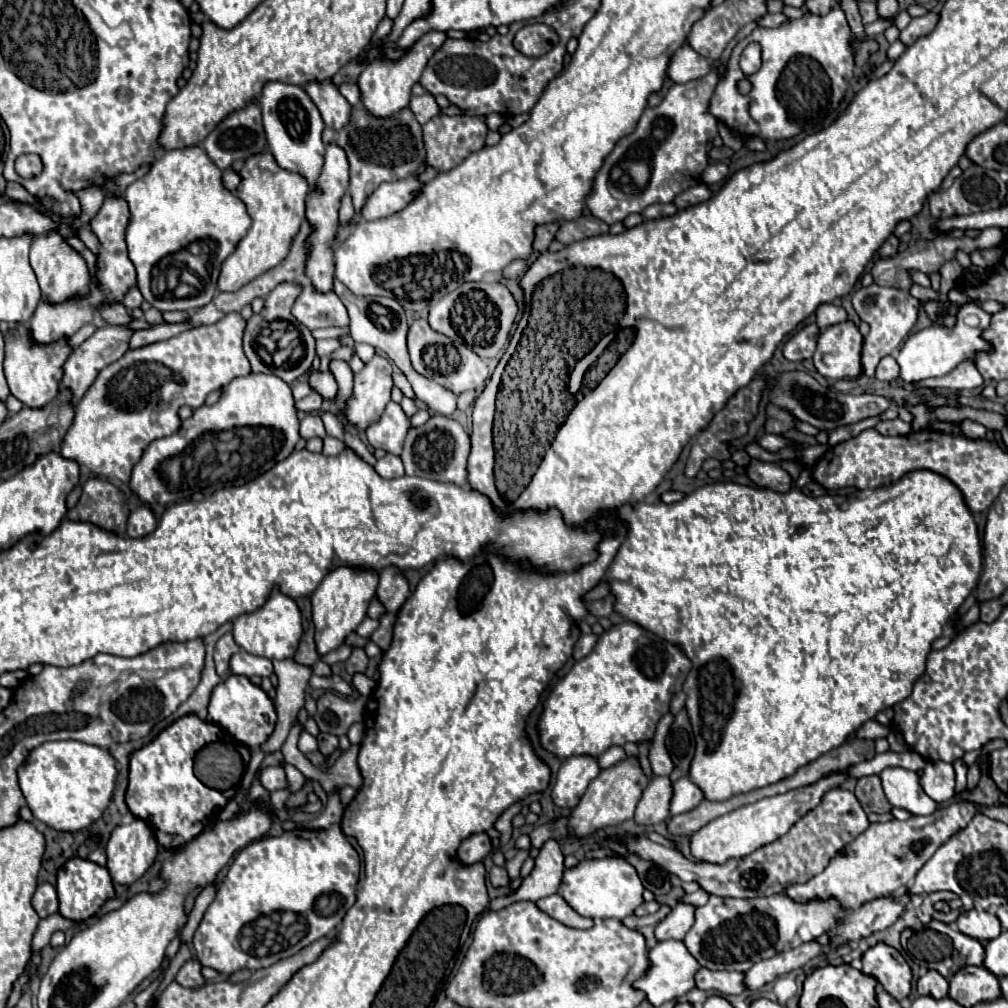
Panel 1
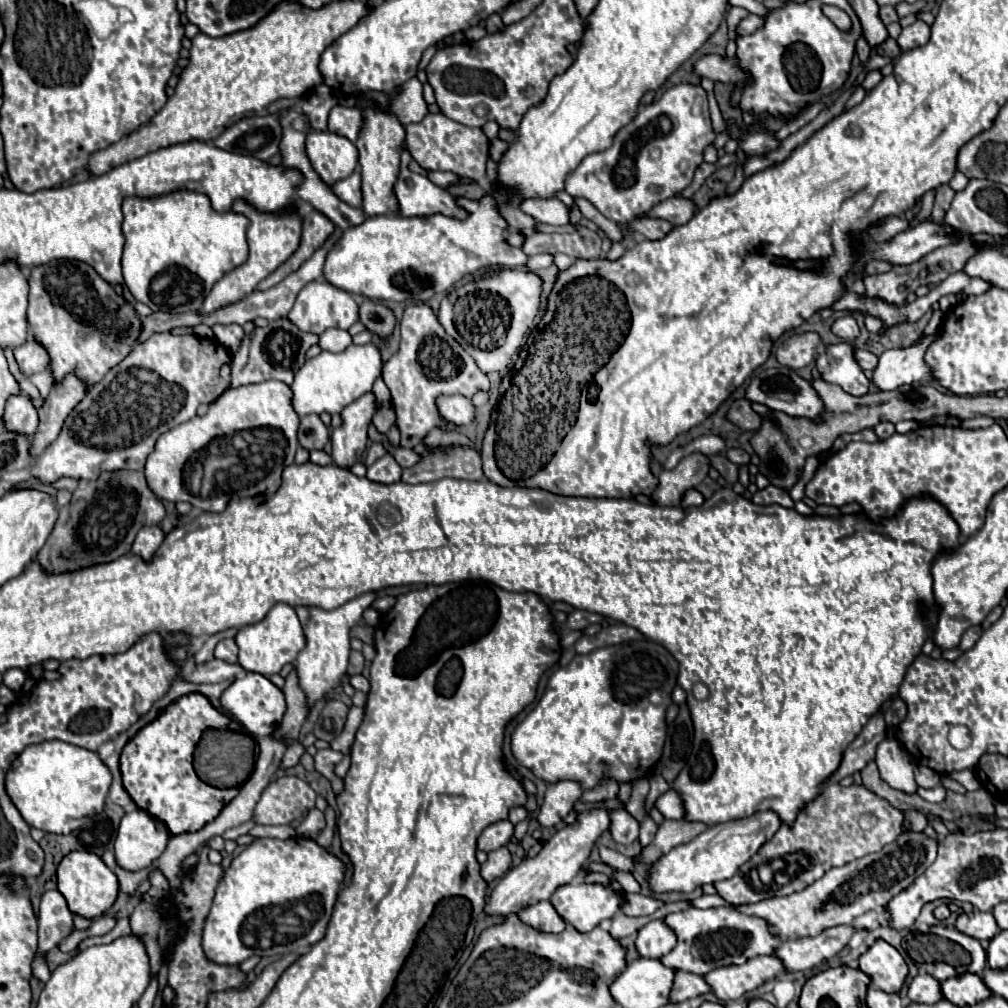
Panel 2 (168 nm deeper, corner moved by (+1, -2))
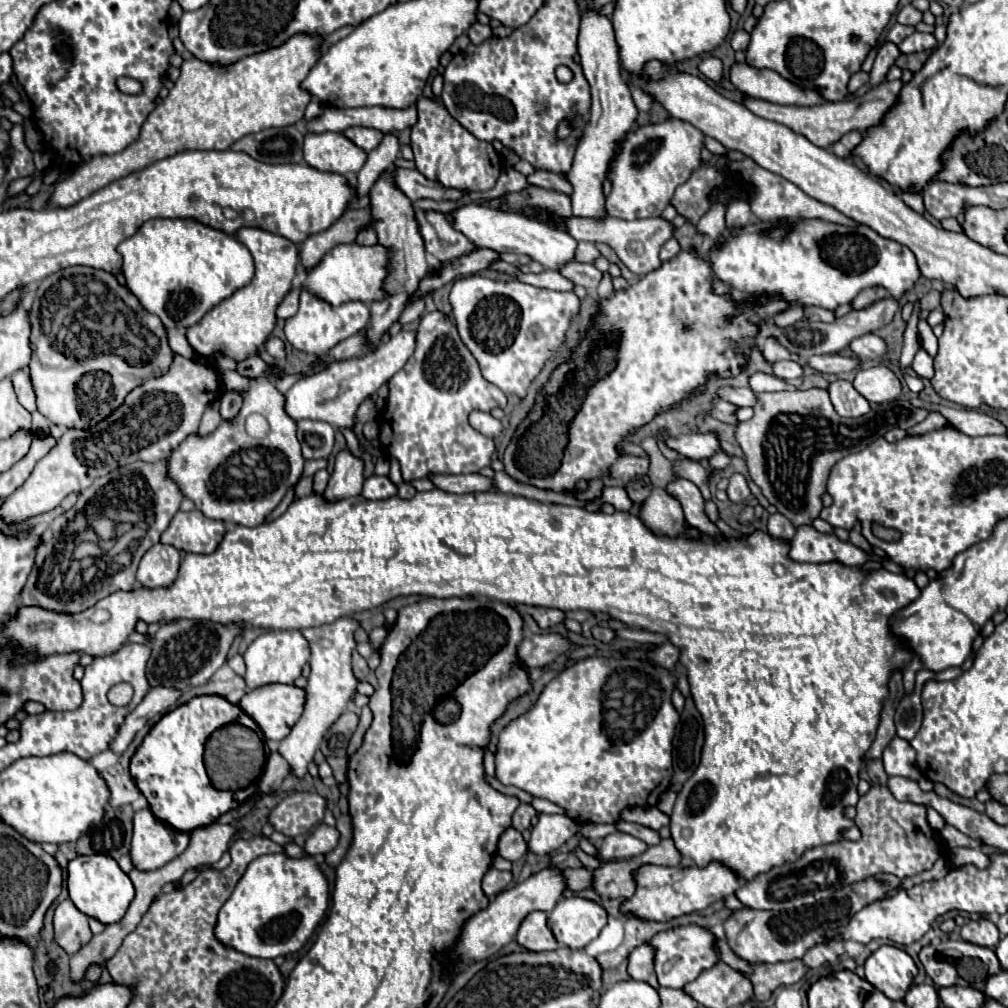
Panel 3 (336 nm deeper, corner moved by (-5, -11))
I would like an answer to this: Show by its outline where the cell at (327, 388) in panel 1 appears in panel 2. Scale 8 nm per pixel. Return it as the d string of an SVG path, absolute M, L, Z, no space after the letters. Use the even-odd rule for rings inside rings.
M350 344L342 352L320 352L316 358L308 360L296 374L294 382L290 384L292 390L292 406L299 417L306 414L338 414L356 398L372 390L374 380L382 372L382 354L380 348L374 344Z

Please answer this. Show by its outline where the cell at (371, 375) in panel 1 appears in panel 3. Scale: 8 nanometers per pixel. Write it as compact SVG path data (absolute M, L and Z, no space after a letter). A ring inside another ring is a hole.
M342 449L336 455L334 473L330 475L324 497L328 501L354 497L354 495L362 493L362 485L364 485L364 461L362 461L362 457L356 457L348 449Z

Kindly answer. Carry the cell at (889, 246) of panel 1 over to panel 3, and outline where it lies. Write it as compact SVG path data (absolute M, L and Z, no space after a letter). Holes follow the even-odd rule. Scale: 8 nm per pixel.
M872 287L872 289L864 289L858 293L858 297L852 301L854 309L862 309L862 307L868 307L870 303L878 301L878 299L884 299L888 295L886 289L880 289L880 287Z

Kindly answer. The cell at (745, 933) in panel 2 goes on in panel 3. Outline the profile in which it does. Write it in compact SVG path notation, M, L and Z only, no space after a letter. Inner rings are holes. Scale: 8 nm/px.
M696 923L680 925L680 927L668 929L664 933L658 933L656 937L652 937L650 945L654 945L654 949L656 949L654 967L656 967L660 987L682 989L688 981L694 981L704 969L710 969L712 965L716 965L720 961L720 951L716 947L716 941L718 941L718 937L710 929L700 927Z

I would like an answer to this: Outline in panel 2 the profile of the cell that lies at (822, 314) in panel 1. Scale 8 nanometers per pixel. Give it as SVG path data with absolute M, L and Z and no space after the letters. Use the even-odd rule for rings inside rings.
M844 316L844 318L836 320L832 326L832 332L844 340L854 340L860 336L860 328L852 316Z

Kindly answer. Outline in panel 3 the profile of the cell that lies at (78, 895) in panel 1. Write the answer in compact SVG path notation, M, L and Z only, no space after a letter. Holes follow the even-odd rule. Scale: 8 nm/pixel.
M80 855L68 863L68 893L78 911L100 923L116 923L124 917L132 897L134 887L126 873L120 871L118 863L106 855Z

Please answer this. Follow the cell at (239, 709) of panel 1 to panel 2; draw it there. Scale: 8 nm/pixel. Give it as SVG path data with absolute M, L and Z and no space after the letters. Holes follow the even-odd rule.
M246 672L242 678L236 678L224 690L220 702L222 702L222 710L226 714L234 716L246 728L246 732L250 732L256 738L270 736L270 732L274 732L274 728L278 728L278 724L282 722L282 716L286 712L284 692L278 686L274 686L266 676L256 674L256 672Z

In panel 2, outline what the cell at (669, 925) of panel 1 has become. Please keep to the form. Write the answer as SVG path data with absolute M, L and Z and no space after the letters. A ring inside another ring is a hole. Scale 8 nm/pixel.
M652 920L650 924L638 930L636 950L640 958L660 958L666 952L670 952L674 944L676 944L674 932L670 932L670 928L662 924L662 920Z

